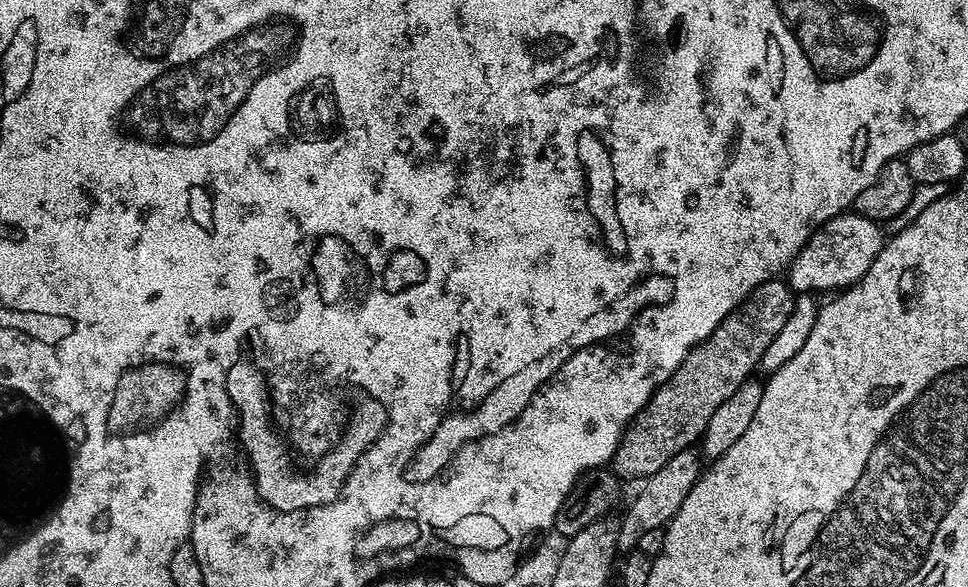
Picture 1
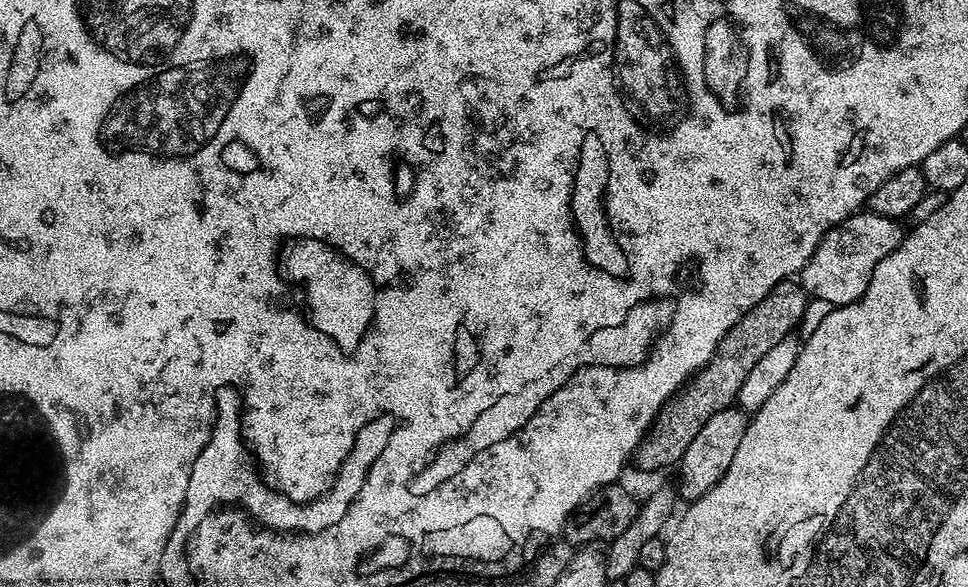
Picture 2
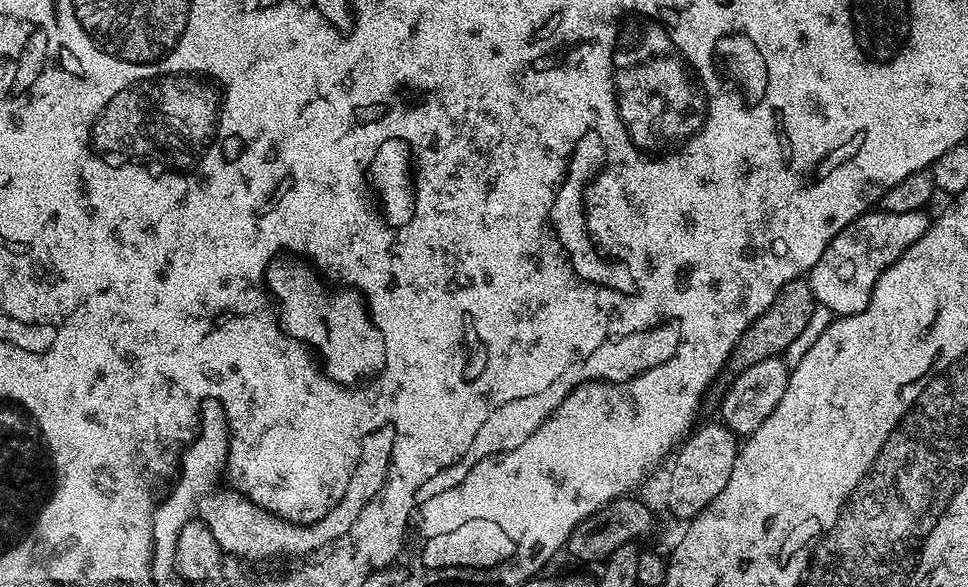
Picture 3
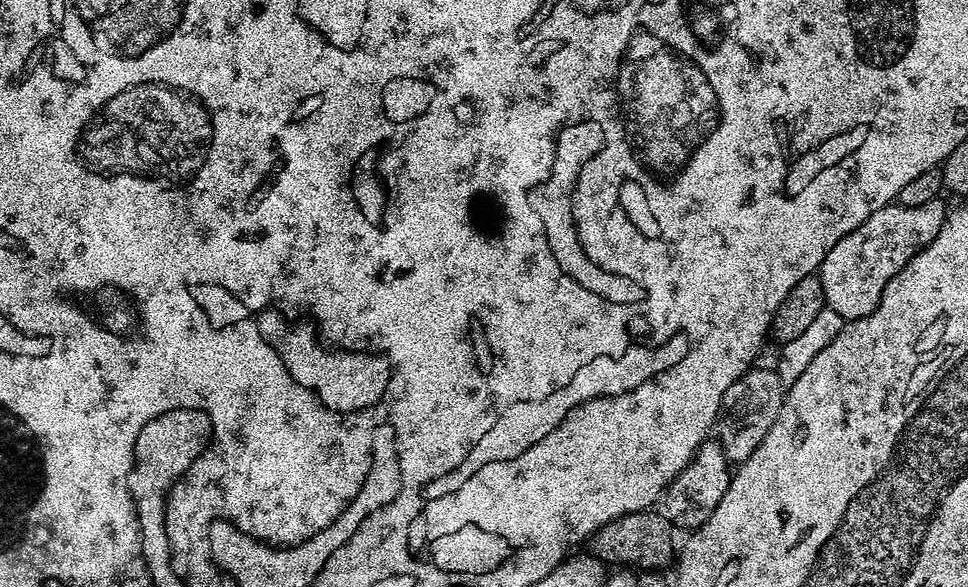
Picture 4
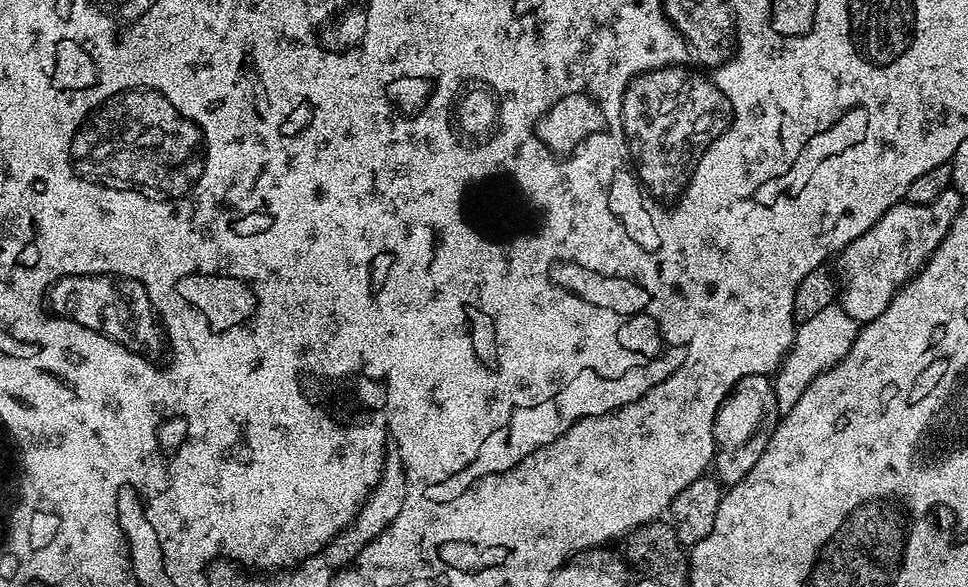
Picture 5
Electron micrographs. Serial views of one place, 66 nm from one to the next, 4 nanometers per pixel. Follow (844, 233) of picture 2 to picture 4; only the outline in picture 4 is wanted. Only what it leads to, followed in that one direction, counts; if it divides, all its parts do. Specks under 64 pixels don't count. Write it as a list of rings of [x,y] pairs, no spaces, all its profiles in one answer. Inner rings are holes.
[[[943,199],[925,202],[922,206],[902,206],[899,202],[887,204],[882,210],[874,210],[858,230],[850,230],[846,238],[834,242],[821,262],[818,275],[822,282],[824,303],[844,321],[866,318],[878,306],[882,290],[942,230],[946,215]]]

